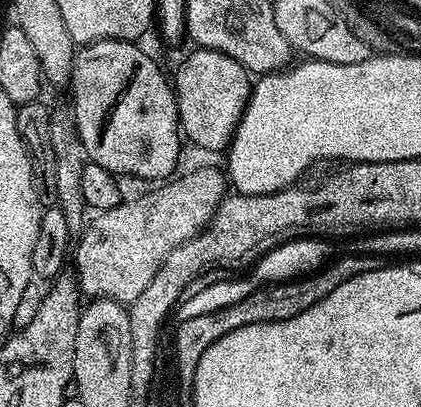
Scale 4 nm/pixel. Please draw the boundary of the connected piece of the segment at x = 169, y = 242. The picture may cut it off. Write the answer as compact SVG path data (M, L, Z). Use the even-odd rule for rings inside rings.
M202 166L187 174L179 173L131 202L123 200L116 208L95 213L72 252L72 266L74 262L78 288L83 295L90 300L111 298L123 304L134 302L148 288L168 252L196 237L214 218L216 208L228 193L227 175L219 167L218 170Z

